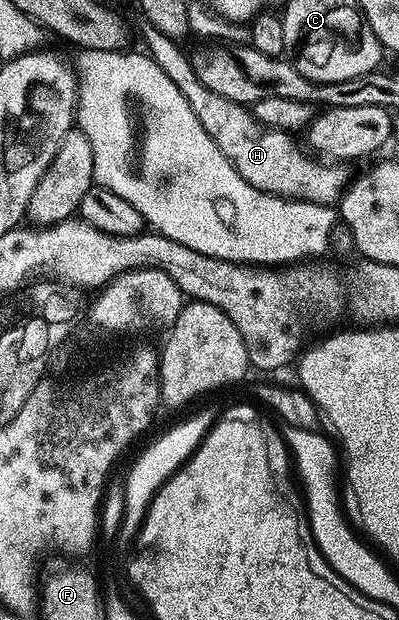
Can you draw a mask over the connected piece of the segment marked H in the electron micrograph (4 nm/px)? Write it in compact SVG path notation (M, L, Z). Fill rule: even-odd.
M145 23L144 44L149 56L162 70L166 70L166 78L182 90L182 98L190 102L190 110L194 110L194 118L202 122L202 130L214 138L218 150L226 154L226 158L254 186L263 192L273 192L276 196L287 196L298 200L310 200L315 204L335 205L343 196L345 188L350 183L350 175L343 163L325 162L315 155L309 154L303 147L295 144L293 137L287 132L279 132L277 128L265 128L252 118L247 107L230 98L222 98L212 90L206 90L202 82L194 74L191 61L179 48L181 46L175 39L156 30L154 26Z

